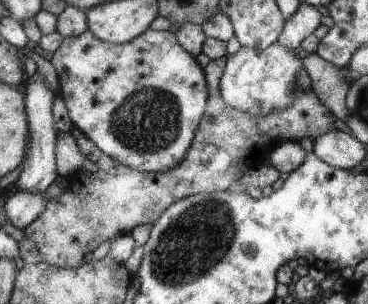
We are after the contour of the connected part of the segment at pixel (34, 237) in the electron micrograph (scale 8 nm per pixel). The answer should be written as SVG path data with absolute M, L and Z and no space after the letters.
M225 56L220 59L210 60L205 65L205 82L208 84L208 102L205 103L204 115L201 117L196 134L193 135L185 158L181 159L173 169L169 171L141 172L117 163L115 160L104 155L97 149L81 131L72 127L68 132L75 140L79 152L90 162L95 163L98 169L95 173L79 170L67 175L67 187L64 192L53 199L48 199L45 209L37 218L25 227L25 238L31 239L33 245L40 253L44 263L59 268L72 268L82 265L98 245L116 234L130 233L137 225L152 225L155 223L169 206L174 202L187 196L195 194L209 194L212 192L223 192L237 181L249 169L257 169L262 165L263 158L269 155L281 142L287 140L299 142L302 138L315 141L317 137L325 135L327 131L337 131L334 127L333 113L327 105L319 103L313 89L304 92L300 88L293 89L293 101L285 109L269 115L247 115L245 111L233 109L227 103L223 103L220 95L220 78L225 67Z

